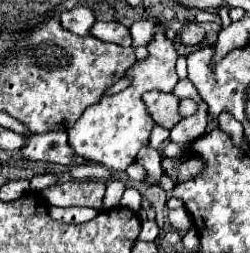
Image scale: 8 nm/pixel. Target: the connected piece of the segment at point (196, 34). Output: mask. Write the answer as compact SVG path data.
M190 23L190 25L186 25L186 27L180 31L178 39L182 41L182 45L196 47L196 45L200 45L200 43L206 39L206 29L204 29L202 25L198 25L198 23Z

